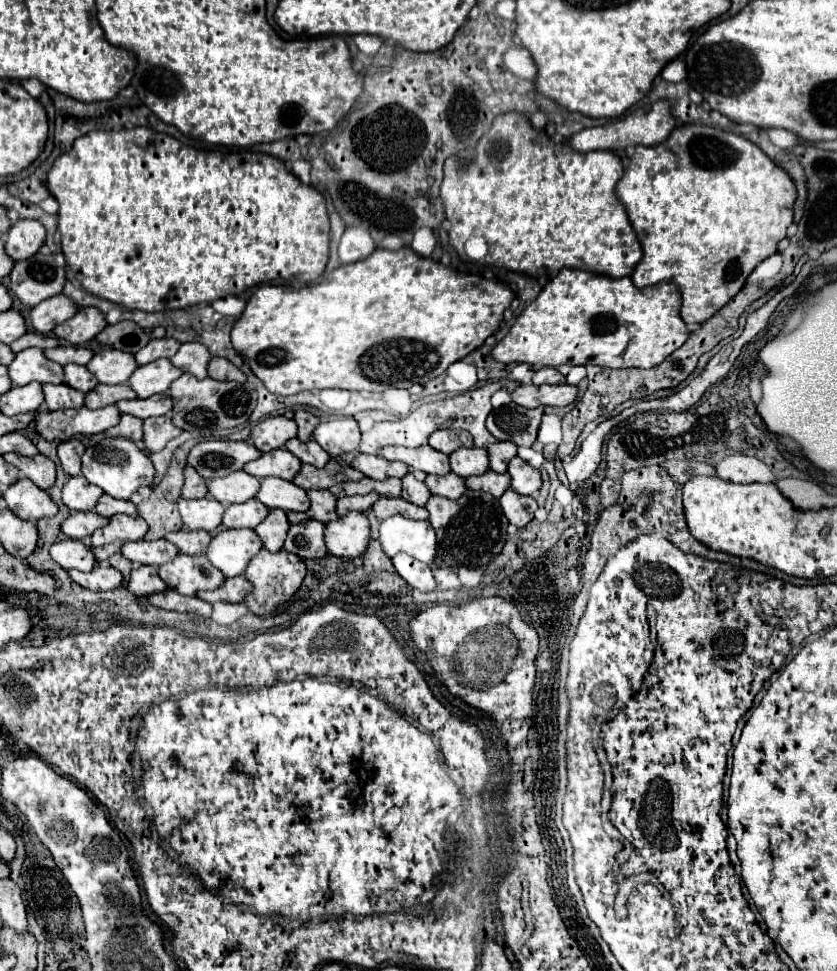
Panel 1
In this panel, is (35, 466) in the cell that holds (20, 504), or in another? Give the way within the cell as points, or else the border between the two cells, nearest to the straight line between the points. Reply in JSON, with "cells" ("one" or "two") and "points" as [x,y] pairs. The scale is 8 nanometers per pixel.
{"cells":"two","points":[[20,477],[28,478],[30,481],[33,481],[35,484],[37,484],[37,486],[40,486],[43,490],[49,491]]}

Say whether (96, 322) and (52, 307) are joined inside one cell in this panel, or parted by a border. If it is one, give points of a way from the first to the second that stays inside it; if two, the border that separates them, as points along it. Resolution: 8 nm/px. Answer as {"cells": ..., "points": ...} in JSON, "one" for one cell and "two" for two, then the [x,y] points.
{"cells":"two","points":[[52,334],[53,330],[57,326],[59,326],[59,324],[62,324],[63,322],[66,322],[67,320],[73,318],[73,316],[80,309]]}

